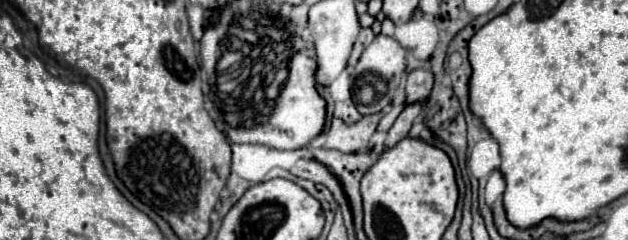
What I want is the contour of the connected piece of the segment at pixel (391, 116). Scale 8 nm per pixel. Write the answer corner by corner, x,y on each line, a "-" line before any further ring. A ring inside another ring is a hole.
404,102
404,103
401,103
397,106
392,107
389,111
387,111
384,114
381,121
379,122
379,125
377,127
377,131
387,132
391,128
391,126
393,125
395,120
397,119
397,117
401,113
401,111
403,111
405,106
406,106
406,103

